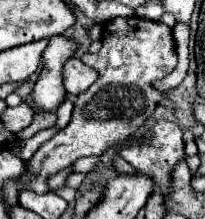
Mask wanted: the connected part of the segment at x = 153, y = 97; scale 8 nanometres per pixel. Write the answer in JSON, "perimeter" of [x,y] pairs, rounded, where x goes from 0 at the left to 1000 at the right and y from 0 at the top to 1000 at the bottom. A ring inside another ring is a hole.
{"perimeter":[[[683,78],[537,87],[498,142],[498,224],[459,251],[420,242],[400,288],[478,324],[478,361],[371,443],[341,562],[224,644],[137,735],[137,772],[166,808],[127,863],[176,881],[224,881],[224,808],[341,763],[371,726],[507,708],[537,671],[615,653],[654,598],[751,525],[751,498],[820,452],[761,379],[829,342],[868,288],[839,132],[780,96]]]}

